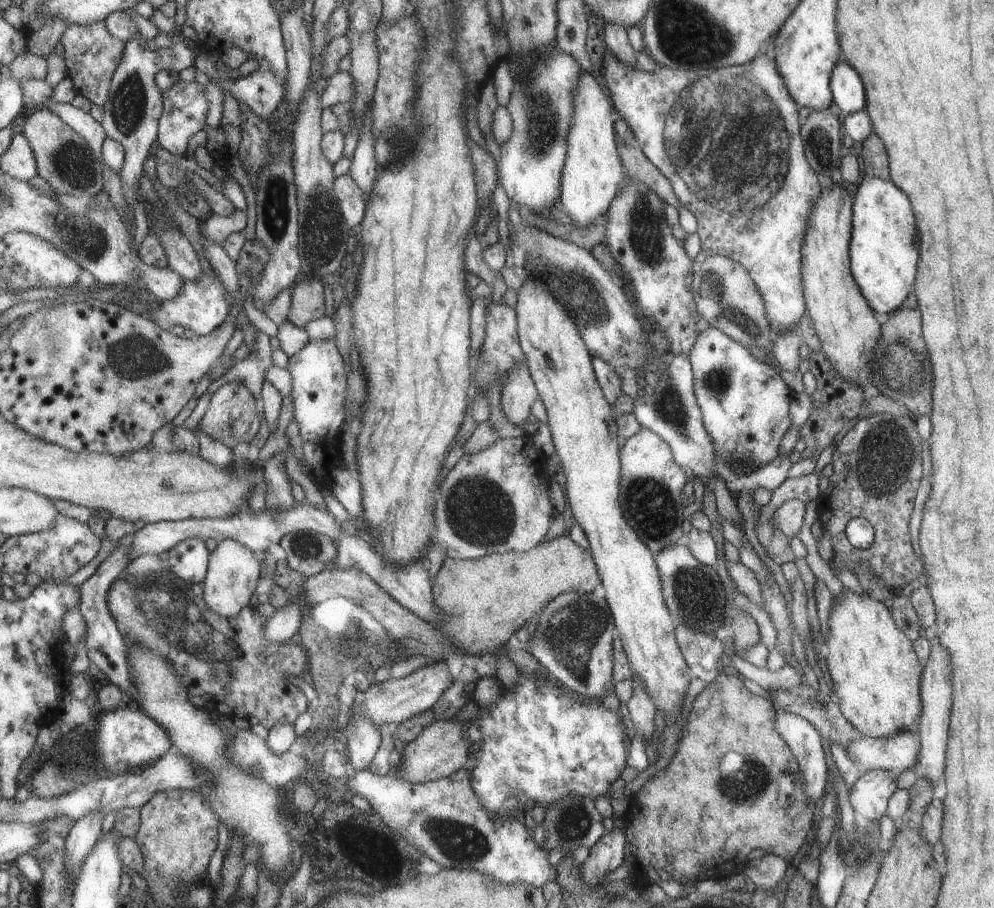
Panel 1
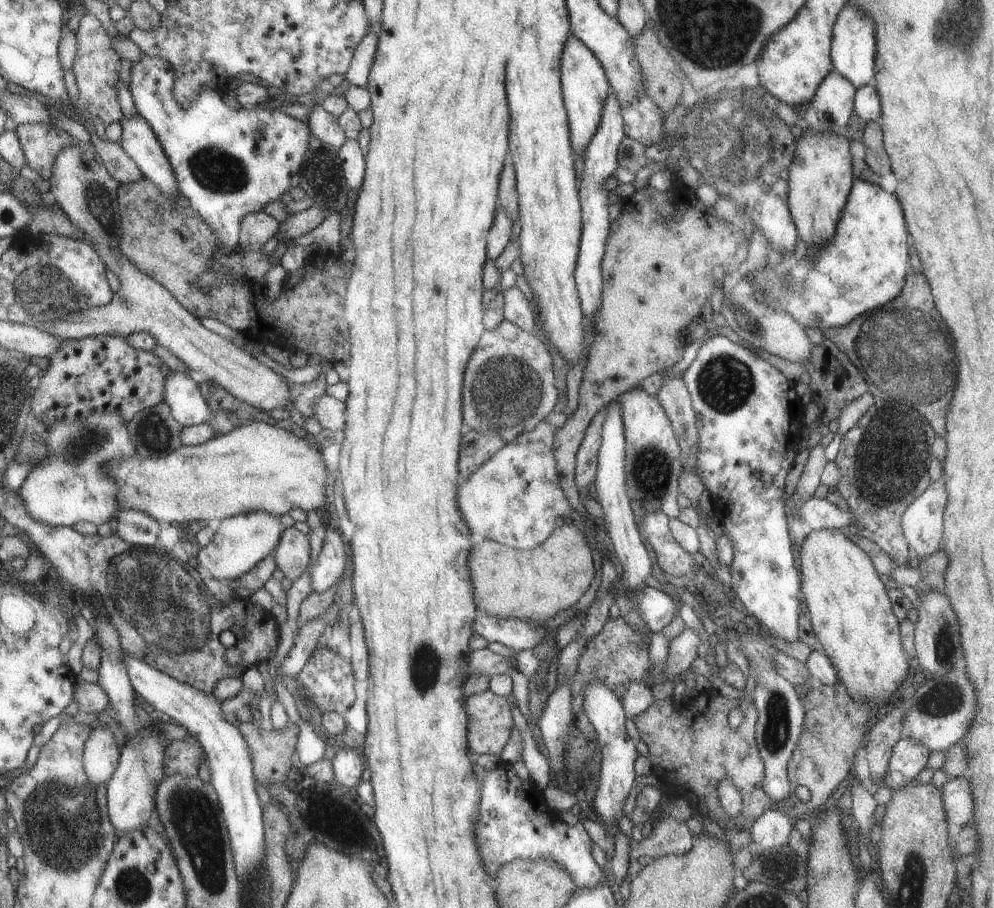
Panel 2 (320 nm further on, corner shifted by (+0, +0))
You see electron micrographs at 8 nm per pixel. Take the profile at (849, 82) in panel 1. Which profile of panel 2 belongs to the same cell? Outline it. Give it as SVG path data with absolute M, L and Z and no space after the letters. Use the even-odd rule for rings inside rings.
M846 3L839 11L838 20L834 24L834 36L831 39L831 62L835 70L849 80L855 88L872 84L875 51L874 24L871 24L871 18L863 14L861 9Z

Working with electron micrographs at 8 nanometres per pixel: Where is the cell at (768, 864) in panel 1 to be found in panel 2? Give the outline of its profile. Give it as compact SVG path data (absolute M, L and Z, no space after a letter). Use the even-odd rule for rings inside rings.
M767 809L750 828L751 841L758 851L779 848L788 844L788 835L793 823L786 811Z

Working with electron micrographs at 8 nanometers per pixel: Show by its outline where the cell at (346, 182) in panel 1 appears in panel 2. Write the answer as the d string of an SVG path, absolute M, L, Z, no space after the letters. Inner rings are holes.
M345 139L338 148L343 180L348 188L360 188L364 175L364 153L357 139Z

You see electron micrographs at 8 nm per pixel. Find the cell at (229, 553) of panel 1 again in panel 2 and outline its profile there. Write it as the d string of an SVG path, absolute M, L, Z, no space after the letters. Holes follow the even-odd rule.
M248 512L229 517L220 522L207 545L197 548L192 562L202 572L220 582L233 582L251 568L256 567L261 558L274 552L276 545L286 531L275 515L265 512Z

